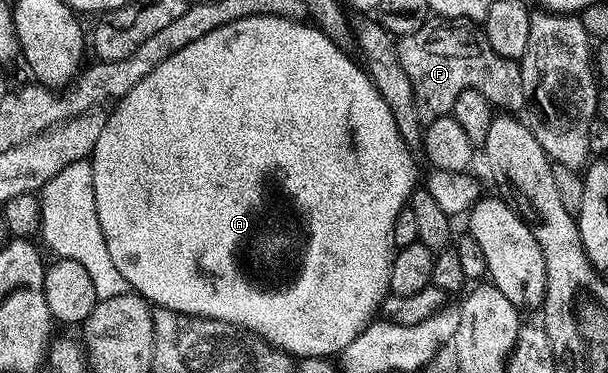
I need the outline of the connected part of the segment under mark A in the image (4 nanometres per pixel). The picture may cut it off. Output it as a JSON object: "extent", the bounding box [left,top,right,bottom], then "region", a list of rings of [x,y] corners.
{"extent":[91,16,419,357],"region":[[[249,16],[249,17],[243,17],[243,19],[242,19],[242,20],[239,20],[239,21],[232,21],[232,22],[231,22],[231,24],[227,24],[227,25],[223,25],[223,26],[222,26],[222,27],[221,27],[221,28],[217,28],[217,29],[213,29],[213,30],[212,30],[212,31],[211,31],[211,33],[207,33],[207,34],[206,34],[206,35],[205,35],[205,36],[203,36],[203,37],[201,37],[201,38],[199,38],[199,40],[197,40],[197,41],[193,41],[193,42],[191,42],[191,43],[190,43],[190,44],[189,44],[189,45],[184,45],[184,46],[183,46],[183,49],[179,49],[179,51],[178,51],[178,52],[173,52],[173,53],[171,53],[171,55],[170,55],[170,56],[169,56],[169,57],[167,57],[167,59],[166,59],[166,60],[165,60],[165,61],[163,61],[163,62],[162,62],[162,63],[161,63],[161,64],[159,64],[159,65],[156,65],[156,66],[155,66],[155,69],[152,69],[152,71],[151,71],[151,73],[148,73],[148,74],[147,74],[147,75],[146,75],[146,76],[145,76],[145,77],[143,77],[143,81],[139,81],[139,82],[138,82],[138,83],[136,83],[136,84],[135,84],[135,86],[134,86],[134,87],[133,87],[133,88],[131,88],[131,90],[130,90],[130,91],[128,91],[128,92],[127,92],[127,93],[126,93],[126,94],[125,94],[125,96],[124,96],[124,97],[123,97],[123,98],[122,98],[122,99],[118,99],[118,100],[116,100],[116,103],[115,103],[115,106],[114,106],[114,107],[117,107],[117,108],[115,108],[115,109],[114,109],[114,111],[113,111],[113,112],[112,112],[112,111],[111,111],[111,110],[110,110],[110,111],[109,111],[109,112],[108,112],[108,115],[107,115],[107,118],[106,118],[106,120],[105,120],[105,124],[104,124],[104,125],[103,125],[103,133],[99,133],[99,141],[95,141],[95,149],[94,149],[94,150],[93,150],[93,153],[92,153],[92,156],[91,156],[91,162],[92,162],[92,165],[93,165],[93,184],[94,184],[94,185],[95,185],[95,209],[96,209],[96,210],[97,210],[97,212],[98,212],[98,213],[99,213],[99,225],[100,225],[100,226],[101,226],[101,228],[102,228],[102,229],[103,229],[103,237],[104,237],[104,238],[105,238],[105,240],[106,240],[106,241],[107,241],[107,249],[108,249],[108,250],[109,250],[109,251],[110,251],[110,252],[111,252],[111,261],[115,261],[115,269],[119,269],[119,273],[123,273],[123,277],[124,277],[124,278],[125,278],[125,280],[127,280],[127,282],[129,282],[129,286],[130,286],[130,288],[132,288],[132,290],[133,290],[133,291],[134,291],[134,292],[136,292],[136,294],[138,294],[138,295],[140,295],[140,296],[141,296],[141,298],[142,298],[142,299],[144,299],[144,300],[146,300],[146,301],[148,301],[148,302],[149,302],[149,303],[150,303],[150,304],[153,304],[153,305],[156,305],[156,306],[157,306],[157,307],[166,307],[166,308],[167,308],[167,309],[171,309],[171,310],[172,310],[172,311],[178,311],[178,312],[179,312],[179,313],[183,313],[183,314],[184,314],[184,315],[198,315],[198,316],[199,316],[199,317],[203,317],[203,318],[204,318],[204,319],[221,319],[221,320],[223,320],[223,322],[224,322],[224,323],[233,323],[233,324],[234,324],[234,325],[236,325],[236,327],[242,327],[242,329],[244,329],[244,330],[245,330],[245,331],[249,331],[249,332],[250,332],[250,333],[252,333],[252,335],[257,335],[257,336],[258,336],[258,337],[260,337],[260,339],[266,339],[266,340],[267,340],[267,342],[269,342],[269,344],[271,344],[271,346],[272,346],[272,347],[278,347],[278,349],[280,349],[280,350],[281,350],[281,351],[283,351],[283,352],[285,352],[285,354],[286,354],[286,355],[288,355],[288,356],[290,356],[290,357],[333,357],[333,356],[336,356],[336,355],[337,355],[337,354],[338,354],[338,353],[339,353],[339,352],[341,352],[341,350],[343,350],[343,348],[345,348],[345,347],[346,347],[346,346],[347,346],[347,345],[351,345],[351,341],[355,341],[355,337],[359,337],[359,333],[360,333],[360,332],[361,332],[361,331],[362,331],[362,330],[363,330],[363,329],[364,329],[364,328],[365,328],[365,327],[367,327],[367,326],[369,326],[369,324],[370,324],[370,323],[372,323],[372,322],[374,322],[374,319],[375,319],[375,316],[376,316],[376,315],[377,315],[377,314],[378,314],[378,311],[379,311],[379,308],[380,308],[380,307],[381,307],[381,306],[382,306],[382,303],[383,303],[383,302],[384,302],[384,300],[385,300],[385,298],[386,298],[386,296],[387,296],[387,295],[389,295],[389,294],[390,294],[390,289],[389,289],[389,264],[390,264],[390,262],[391,262],[391,260],[392,260],[392,258],[393,258],[393,256],[394,256],[394,254],[395,254],[395,248],[394,248],[394,246],[393,246],[393,222],[394,222],[394,221],[395,221],[395,217],[396,217],[396,216],[397,216],[397,214],[398,214],[398,213],[400,213],[400,212],[401,212],[401,211],[402,211],[402,209],[404,209],[404,207],[405,207],[405,206],[406,206],[406,205],[407,205],[407,204],[408,204],[408,201],[409,201],[409,196],[410,196],[410,195],[412,195],[412,194],[413,194],[413,192],[414,192],[414,190],[415,190],[415,188],[416,188],[416,187],[417,187],[417,186],[418,186],[418,183],[419,183],[419,177],[418,177],[418,181],[417,181],[417,163],[416,163],[416,161],[415,161],[415,160],[413,160],[413,154],[414,154],[414,152],[413,152],[413,151],[412,151],[412,150],[411,150],[411,148],[410,148],[410,147],[409,147],[409,146],[408,146],[408,144],[407,144],[407,143],[405,143],[405,141],[404,141],[404,139],[403,139],[403,137],[402,137],[402,136],[401,136],[401,135],[400,135],[400,133],[399,133],[399,129],[397,129],[397,128],[396,128],[396,125],[395,125],[395,118],[393,118],[393,117],[392,117],[392,115],[391,115],[391,109],[389,109],[389,108],[388,108],[388,107],[387,107],[387,102],[386,102],[386,101],[385,101],[385,100],[384,100],[384,99],[383,99],[383,97],[381,97],[381,96],[380,96],[380,93],[379,93],[379,89],[377,89],[377,88],[376,88],[376,87],[375,87],[375,85],[374,85],[374,84],[373,84],[373,83],[372,83],[372,81],[371,81],[371,80],[370,80],[370,79],[369,79],[369,73],[368,73],[368,71],[366,71],[366,70],[365,70],[365,68],[364,68],[364,66],[362,66],[362,64],[361,64],[361,63],[360,63],[360,62],[358,62],[358,60],[357,60],[357,59],[356,59],[356,58],[354,58],[354,59],[355,59],[355,60],[353,60],[353,59],[349,59],[349,58],[353,58],[353,57],[350,57],[350,56],[349,56],[349,55],[348,55],[348,54],[346,54],[346,52],[343,52],[343,51],[340,51],[340,50],[339,50],[339,49],[338,49],[338,47],[336,47],[336,46],[335,46],[335,45],[334,45],[334,44],[333,44],[333,43],[332,43],[332,42],[331,42],[331,40],[329,40],[329,39],[328,39],[328,37],[326,37],[326,36],[325,36],[325,35],[324,35],[324,34],[323,34],[323,32],[322,32],[322,31],[320,31],[320,29],[318,29],[318,28],[317,28],[317,27],[314,27],[314,26],[312,26],[312,25],[310,25],[310,24],[309,24],[309,23],[308,23],[308,22],[305,22],[305,21],[304,21],[304,22],[297,22],[297,21],[295,21],[295,20],[285,20],[285,19],[284,19],[284,18],[283,18],[283,17],[277,17],[277,16]]]}

